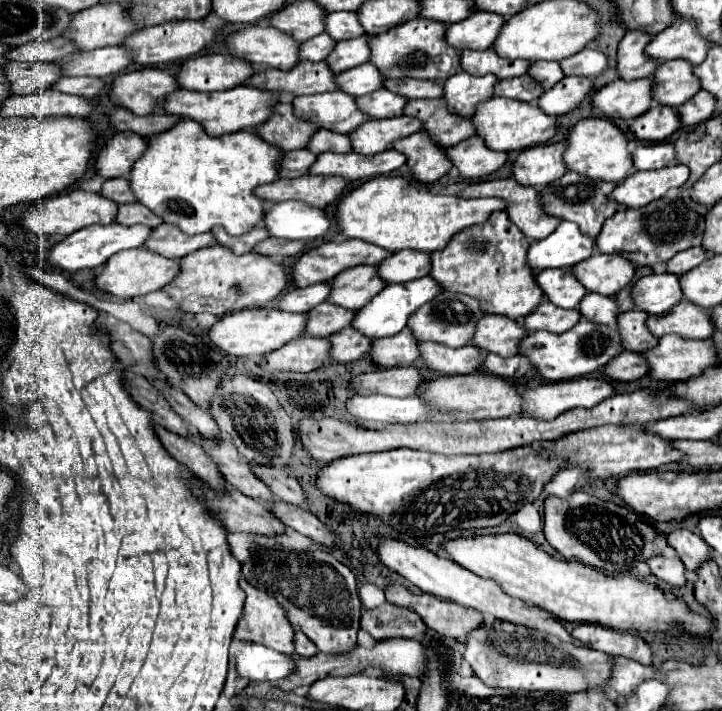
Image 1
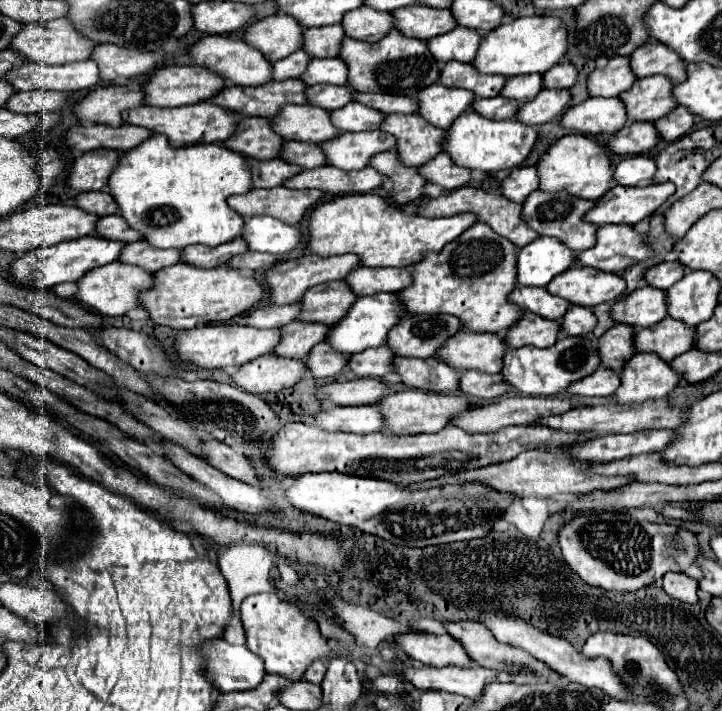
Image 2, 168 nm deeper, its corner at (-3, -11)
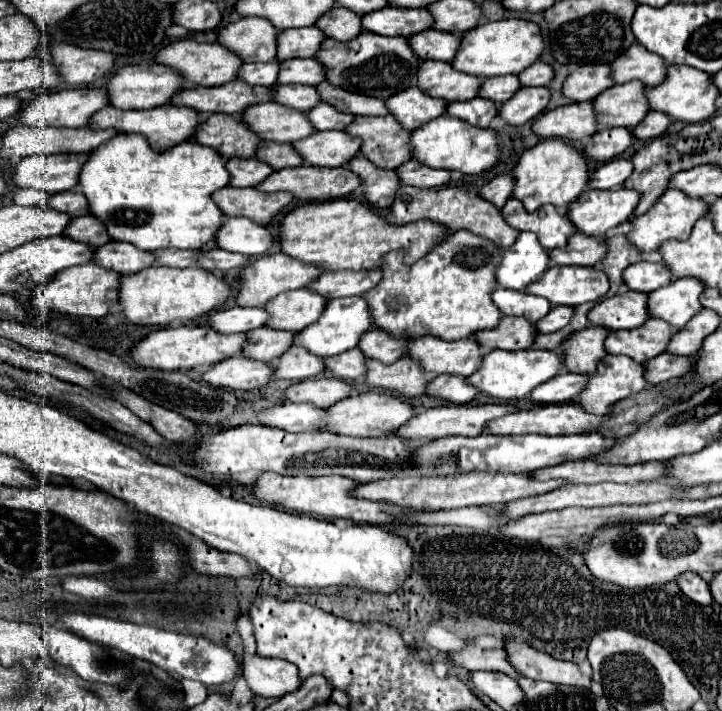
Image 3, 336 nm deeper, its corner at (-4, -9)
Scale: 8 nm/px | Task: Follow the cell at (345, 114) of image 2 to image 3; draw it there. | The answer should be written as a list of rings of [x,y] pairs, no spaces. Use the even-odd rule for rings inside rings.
[[[322,102],[320,106],[308,112],[308,118],[316,126],[316,130],[346,130],[346,126],[350,126],[356,116],[348,112],[340,112],[334,106]]]

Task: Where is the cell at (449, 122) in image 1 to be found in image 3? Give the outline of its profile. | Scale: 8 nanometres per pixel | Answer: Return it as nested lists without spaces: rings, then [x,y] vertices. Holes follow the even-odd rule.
[[[392,114],[358,116],[356,122],[352,122],[350,134],[364,138],[362,154],[376,162],[376,166],[396,170],[396,166],[412,160],[412,132],[402,128],[402,124]]]

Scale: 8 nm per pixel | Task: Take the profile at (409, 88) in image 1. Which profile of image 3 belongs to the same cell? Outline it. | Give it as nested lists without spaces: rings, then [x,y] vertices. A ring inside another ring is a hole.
[[[326,80],[320,82],[316,88],[320,90],[322,100],[326,100],[326,104],[336,106],[338,110],[344,110],[344,112],[350,112],[356,116],[386,116],[386,114],[390,114],[388,106],[382,98],[354,94],[354,92],[342,90],[340,86],[332,86]]]

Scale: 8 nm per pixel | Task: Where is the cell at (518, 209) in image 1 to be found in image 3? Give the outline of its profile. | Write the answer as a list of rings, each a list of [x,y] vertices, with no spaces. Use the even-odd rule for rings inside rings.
[[[400,186],[398,194],[396,194],[396,202],[392,204],[390,222],[408,224],[408,222],[414,222],[414,220],[420,220],[420,218],[440,222],[450,232],[466,228],[466,230],[470,230],[470,232],[474,232],[482,238],[496,242],[500,248],[512,246],[516,242],[518,234],[520,234],[518,230],[508,226],[508,222],[502,218],[500,208],[496,208],[492,202],[484,200],[480,194],[472,196],[468,190],[456,188],[456,186],[446,186],[446,188],[438,188],[438,190],[424,190],[424,188],[416,188],[416,186]]]

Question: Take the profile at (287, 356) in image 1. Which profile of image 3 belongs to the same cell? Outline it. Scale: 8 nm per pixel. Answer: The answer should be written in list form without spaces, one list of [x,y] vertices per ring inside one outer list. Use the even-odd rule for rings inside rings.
[[[242,354],[226,358],[208,370],[202,378],[210,386],[228,388],[228,390],[254,390],[266,386],[274,380],[274,366],[246,358]]]

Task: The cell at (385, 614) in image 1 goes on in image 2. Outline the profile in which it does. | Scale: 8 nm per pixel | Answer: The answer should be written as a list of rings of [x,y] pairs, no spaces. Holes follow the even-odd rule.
[[[407,632],[395,638],[399,650],[403,650],[409,658],[427,664],[427,666],[471,666],[471,658],[465,648],[451,638],[449,634],[435,636],[427,632]]]

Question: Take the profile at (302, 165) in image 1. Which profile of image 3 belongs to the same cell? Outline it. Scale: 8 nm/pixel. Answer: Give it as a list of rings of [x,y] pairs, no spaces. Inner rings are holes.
[[[230,158],[226,166],[232,174],[230,186],[258,186],[274,172],[272,166],[256,158]]]

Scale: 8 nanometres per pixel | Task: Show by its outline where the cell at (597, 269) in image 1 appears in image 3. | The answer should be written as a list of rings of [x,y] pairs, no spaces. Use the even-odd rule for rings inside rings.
[[[554,264],[536,286],[528,286],[528,294],[544,296],[554,306],[578,306],[584,302],[596,302],[606,296],[610,288],[608,276],[600,268],[588,266],[558,266]]]

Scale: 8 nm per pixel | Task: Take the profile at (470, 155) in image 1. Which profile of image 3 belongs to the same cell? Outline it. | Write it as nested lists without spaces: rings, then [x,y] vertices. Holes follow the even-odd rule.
[[[416,158],[408,160],[404,166],[398,168],[402,184],[418,186],[418,188],[436,188],[436,186],[446,186],[450,182],[450,170],[442,168],[430,168]]]

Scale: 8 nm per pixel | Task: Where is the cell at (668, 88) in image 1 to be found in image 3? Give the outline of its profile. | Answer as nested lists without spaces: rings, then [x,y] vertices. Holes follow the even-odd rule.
[[[636,80],[604,90],[604,94],[594,98],[594,106],[600,114],[600,128],[636,128],[650,112],[646,86]]]

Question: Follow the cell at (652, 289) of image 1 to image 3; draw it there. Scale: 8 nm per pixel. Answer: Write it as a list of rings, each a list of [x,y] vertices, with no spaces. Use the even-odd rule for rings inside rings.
[[[634,290],[604,298],[588,312],[588,320],[594,326],[608,330],[632,330],[642,326],[648,318],[648,294]]]

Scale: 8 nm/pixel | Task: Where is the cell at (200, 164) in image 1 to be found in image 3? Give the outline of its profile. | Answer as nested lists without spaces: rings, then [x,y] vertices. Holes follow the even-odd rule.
[[[118,134],[112,138],[112,142],[106,142],[90,152],[90,160],[80,172],[78,188],[86,194],[88,204],[92,206],[92,216],[100,218],[108,226],[112,240],[130,242],[140,250],[200,250],[216,238],[216,232],[224,222],[224,214],[212,200],[212,194],[220,188],[226,188],[228,182],[230,174],[226,170],[226,160],[208,146],[190,140],[166,152],[156,152],[142,134]]]

